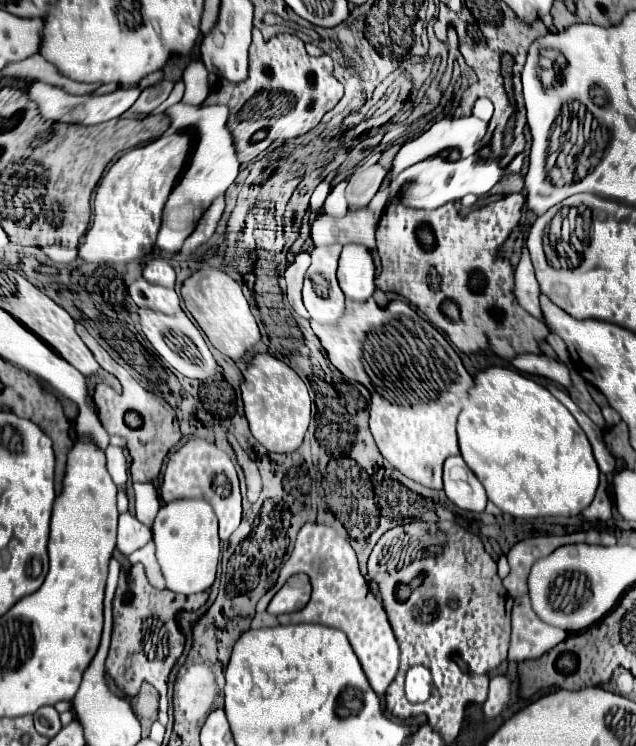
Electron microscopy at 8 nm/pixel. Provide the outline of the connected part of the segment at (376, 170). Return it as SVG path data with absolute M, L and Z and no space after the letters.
M378 164L368 166L368 168L358 168L348 178L348 186L346 186L348 204L356 206L356 208L364 208L378 192L384 176L386 176L386 168L382 168Z

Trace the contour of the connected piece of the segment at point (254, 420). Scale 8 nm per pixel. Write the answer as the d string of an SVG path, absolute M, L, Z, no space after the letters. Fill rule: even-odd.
M256 354L242 374L242 400L252 436L268 452L294 452L302 444L312 416L312 400L306 384L288 364L272 354Z

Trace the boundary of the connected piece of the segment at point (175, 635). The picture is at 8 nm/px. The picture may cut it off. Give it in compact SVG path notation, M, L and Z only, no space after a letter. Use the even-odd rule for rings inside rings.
M137 563L132 565L132 586L128 586L126 582L126 572L120 574L118 580L118 588L116 588L116 596L114 596L114 632L112 632L112 646L110 646L110 654L106 658L106 672L114 678L116 686L120 690L124 690L126 696L136 696L140 692L140 684L142 682L150 682L158 694L160 694L160 706L158 706L158 720L162 726L166 726L168 722L168 700L166 700L166 680L168 674L174 666L174 662L180 658L182 650L184 650L184 634L176 622L176 614L182 610L196 610L206 602L206 596L180 596L174 594L170 590L158 590L154 586L150 586L150 582L146 580L144 574L144 566ZM126 590L132 590L132 598L126 600ZM148 596L154 596L154 606L148 606L150 600ZM198 598L198 600L196 600ZM146 620L162 620L162 642L160 642L160 654L156 652L154 658L150 658L144 652L144 624Z

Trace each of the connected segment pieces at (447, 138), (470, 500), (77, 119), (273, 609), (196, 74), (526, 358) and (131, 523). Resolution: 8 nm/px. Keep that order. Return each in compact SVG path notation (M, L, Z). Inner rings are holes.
M446 116L446 118L442 118L440 122L432 124L426 132L422 132L422 134L420 134L418 138L414 138L414 140L406 142L406 144L398 150L398 154L396 154L394 160L392 160L392 168L390 168L390 172L388 172L390 182L392 182L402 170L406 170L408 166L414 166L414 164L418 164L418 162L422 162L422 160L428 160L428 158L432 158L432 156L436 156L436 154L440 154L440 152L444 152L444 150L456 148L462 154L463 158L467 158L470 154L475 154L481 146L479 144L486 135L487 127L488 123L474 118L474 116L462 118Z
M450 456L444 462L444 492L450 502L462 510L484 512L486 508L486 490L470 472L462 456Z
M34 82L26 90L30 100L42 108L42 118L52 120L52 122L66 122L66 124L80 124L80 126L90 126L90 124L102 124L106 120L122 116L138 98L140 88L118 88L108 94L90 94L90 96L72 96L60 88L54 88L44 82Z
M294 574L284 586L282 590L272 598L268 612L278 616L284 612L294 612L294 610L302 610L312 594L312 586L306 574Z
M193 59L186 68L184 68L184 74L182 74L182 80L184 80L184 96L182 96L182 102L184 104L202 104L204 98L208 96L210 88L208 88L208 70L206 66L200 60Z
M520 354L512 360L512 366L524 374L534 374L534 376L544 376L556 384L562 384L564 388L572 386L570 372L564 364L560 364L556 358L548 356L538 356L538 354Z
M130 512L120 514L118 518L118 550L124 556L130 556L134 550L142 548L152 540L152 532L146 524L138 522Z

